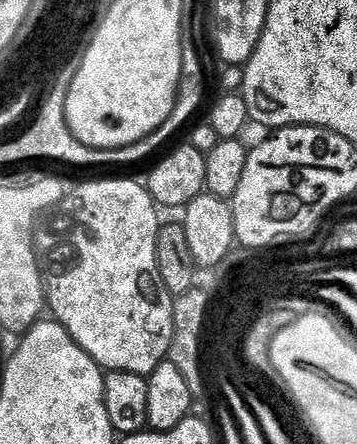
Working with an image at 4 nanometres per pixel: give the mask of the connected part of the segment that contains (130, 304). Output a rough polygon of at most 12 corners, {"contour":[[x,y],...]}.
{"contour":[[81,181],[52,318],[106,372],[166,362],[175,299],[144,182]]}

